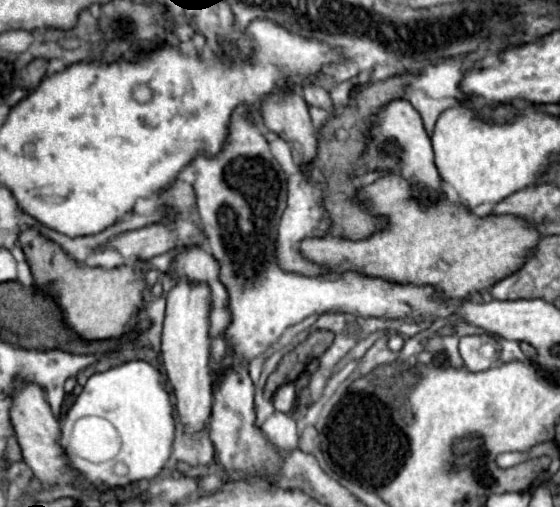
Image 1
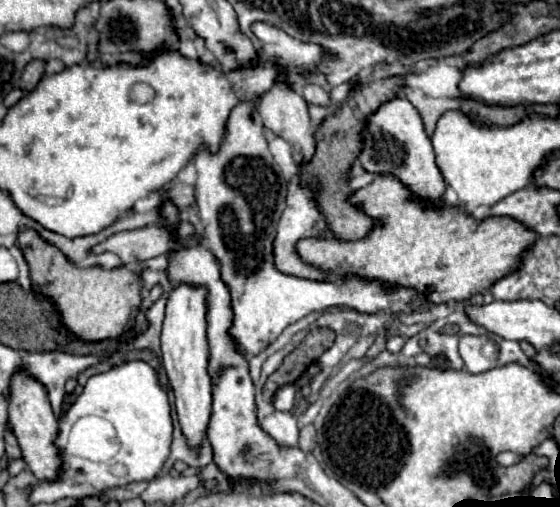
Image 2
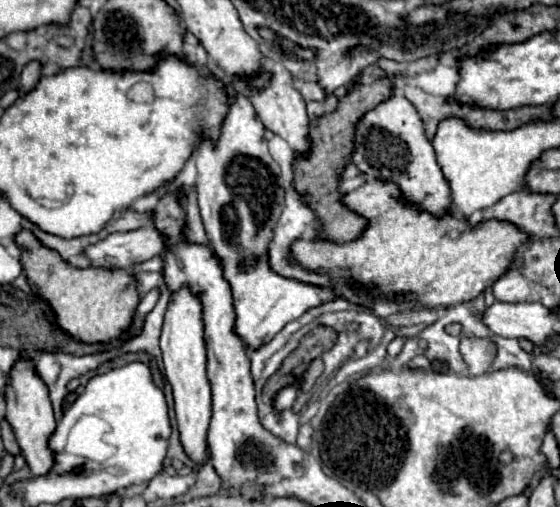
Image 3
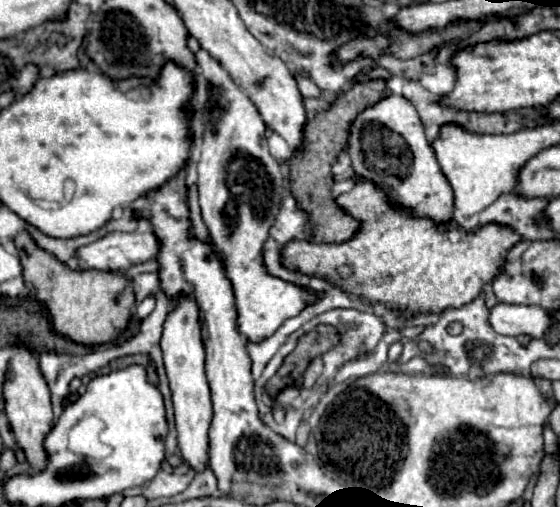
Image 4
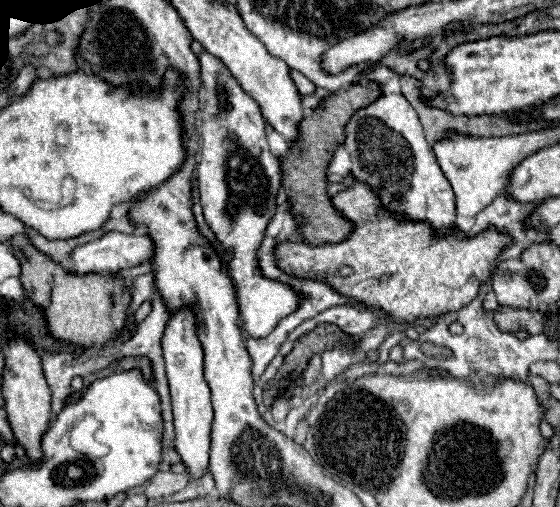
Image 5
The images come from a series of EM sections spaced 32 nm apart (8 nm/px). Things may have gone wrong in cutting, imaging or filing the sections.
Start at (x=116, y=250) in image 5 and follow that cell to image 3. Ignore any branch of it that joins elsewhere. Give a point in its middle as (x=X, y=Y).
(x=129, y=249)

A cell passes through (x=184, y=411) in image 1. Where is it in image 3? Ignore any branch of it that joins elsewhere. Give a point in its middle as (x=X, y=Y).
(x=183, y=344)

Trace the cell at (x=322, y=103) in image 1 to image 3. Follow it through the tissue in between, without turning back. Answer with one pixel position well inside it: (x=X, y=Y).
(x=311, y=92)

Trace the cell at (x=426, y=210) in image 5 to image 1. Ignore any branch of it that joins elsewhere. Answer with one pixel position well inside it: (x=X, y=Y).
(x=399, y=142)

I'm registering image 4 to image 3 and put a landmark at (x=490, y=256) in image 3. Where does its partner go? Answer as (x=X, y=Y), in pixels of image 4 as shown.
(x=490, y=256)

